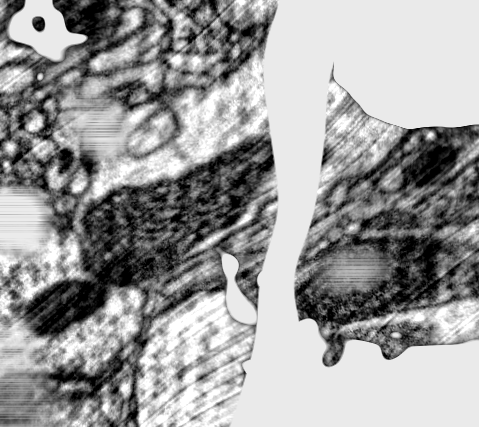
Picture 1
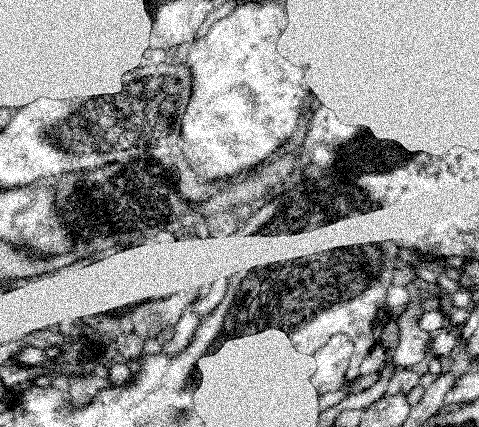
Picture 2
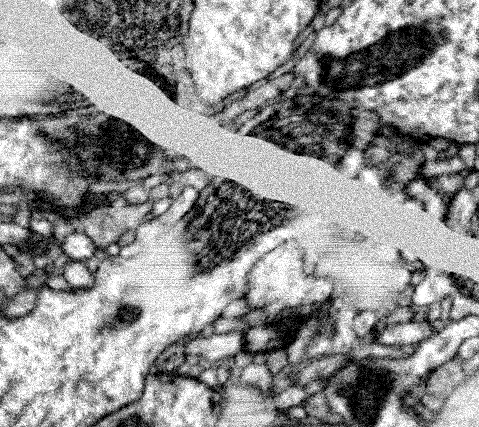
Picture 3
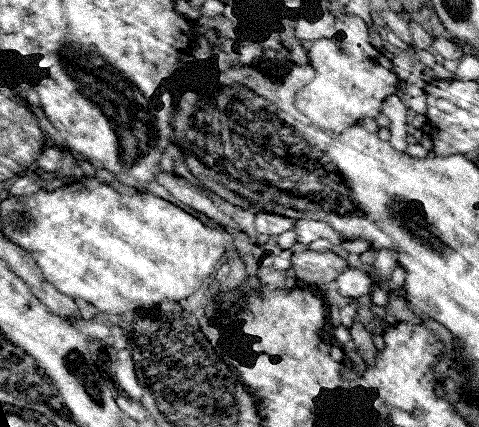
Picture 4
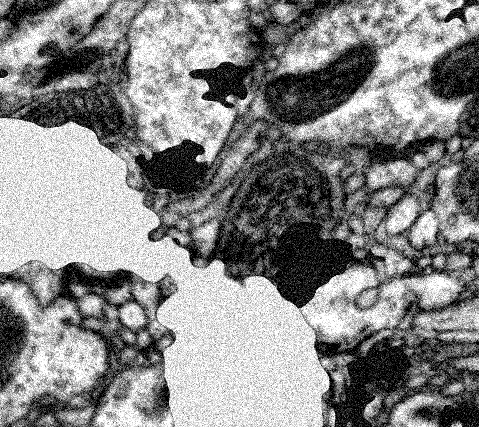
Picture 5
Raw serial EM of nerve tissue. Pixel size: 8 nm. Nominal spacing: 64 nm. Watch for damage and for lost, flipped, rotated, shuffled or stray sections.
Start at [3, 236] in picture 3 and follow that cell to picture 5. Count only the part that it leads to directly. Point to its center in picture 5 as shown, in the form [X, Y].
[94, 306]

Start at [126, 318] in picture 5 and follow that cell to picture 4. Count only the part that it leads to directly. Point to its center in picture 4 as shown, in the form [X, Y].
[353, 281]

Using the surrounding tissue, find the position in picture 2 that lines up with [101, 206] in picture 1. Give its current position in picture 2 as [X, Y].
[372, 273]

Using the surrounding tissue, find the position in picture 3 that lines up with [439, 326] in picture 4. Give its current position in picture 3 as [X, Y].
[21, 314]

